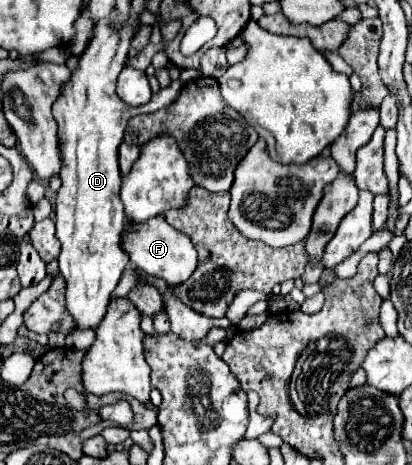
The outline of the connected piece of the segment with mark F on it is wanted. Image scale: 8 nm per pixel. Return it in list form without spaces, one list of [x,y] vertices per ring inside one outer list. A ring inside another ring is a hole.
[[[154,217],[142,225],[128,223],[128,233],[124,235],[122,245],[124,245],[124,251],[128,253],[130,261],[134,263],[134,267],[166,281],[170,287],[176,287],[182,281],[190,279],[196,269],[196,263],[198,263],[198,253],[196,253],[192,241],[184,233],[180,233],[172,225],[168,225],[164,217]]]

